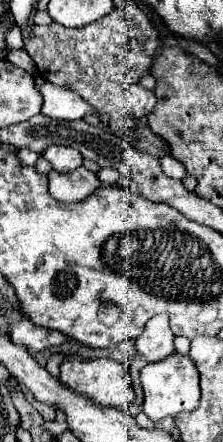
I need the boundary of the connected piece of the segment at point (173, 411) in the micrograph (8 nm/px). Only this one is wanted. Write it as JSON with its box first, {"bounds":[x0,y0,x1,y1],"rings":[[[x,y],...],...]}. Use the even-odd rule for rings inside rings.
{"bounds":[141,355,201,421],"rings":[[[169,355],[163,361],[149,363],[141,369],[141,387],[143,387],[143,413],[151,421],[159,421],[163,417],[175,417],[181,411],[193,411],[199,405],[201,389],[199,389],[199,373],[189,357]]]}

